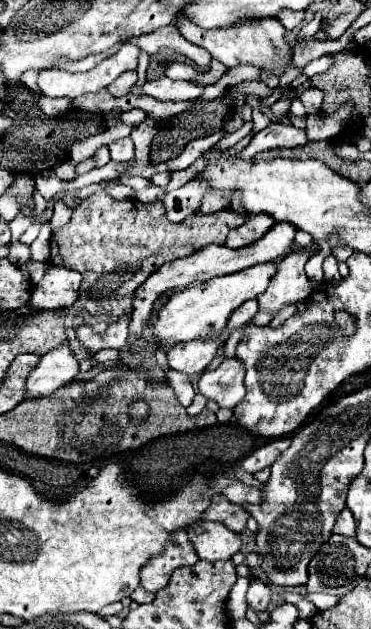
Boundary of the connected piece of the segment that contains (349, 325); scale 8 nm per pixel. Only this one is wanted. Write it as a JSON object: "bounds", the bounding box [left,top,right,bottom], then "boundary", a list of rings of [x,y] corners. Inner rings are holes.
{"bounds":[335,311,355,335],"boundary":[[[339,311],[335,315],[335,323],[339,325],[339,329],[345,333],[345,335],[353,335],[355,333],[355,319],[343,311]]]}

